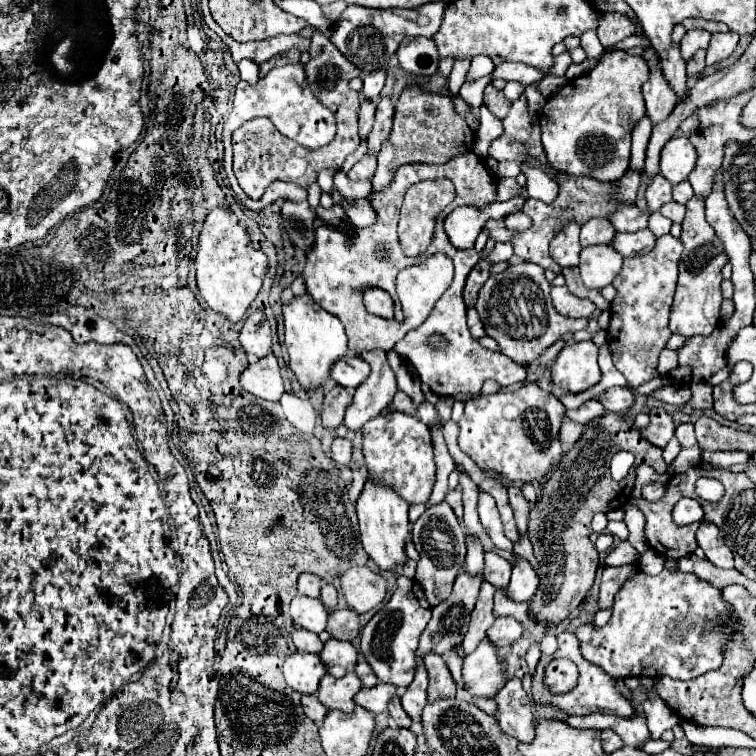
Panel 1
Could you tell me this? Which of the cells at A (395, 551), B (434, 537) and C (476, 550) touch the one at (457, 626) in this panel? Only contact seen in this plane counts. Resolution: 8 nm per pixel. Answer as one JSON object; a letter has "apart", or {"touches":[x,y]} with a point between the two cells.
{"A":"apart","B":{"touches":[451,589]},"C":{"touches":[471,571]}}

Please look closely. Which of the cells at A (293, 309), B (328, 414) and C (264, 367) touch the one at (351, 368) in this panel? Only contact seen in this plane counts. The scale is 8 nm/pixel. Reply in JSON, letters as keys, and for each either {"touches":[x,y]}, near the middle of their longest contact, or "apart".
{"A":{"touches":[335,363]},"B":{"touches":[344,388]},"C":"apart"}

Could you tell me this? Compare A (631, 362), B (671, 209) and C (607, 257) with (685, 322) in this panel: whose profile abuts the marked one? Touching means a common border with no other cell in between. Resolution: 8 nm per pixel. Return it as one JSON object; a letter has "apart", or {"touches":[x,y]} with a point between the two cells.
{"A":{"touches":[675,287]},"B":{"touches":[684,214]},"C":"apart"}

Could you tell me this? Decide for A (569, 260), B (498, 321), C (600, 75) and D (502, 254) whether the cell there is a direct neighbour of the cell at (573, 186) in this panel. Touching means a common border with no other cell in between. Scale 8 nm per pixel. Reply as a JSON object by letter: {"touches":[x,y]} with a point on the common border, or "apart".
{"A":{"touches":[554,236]},"B":{"touches":[534,262]},"C":{"touches":[584,175]},"D":{"touches":[512,248]}}

